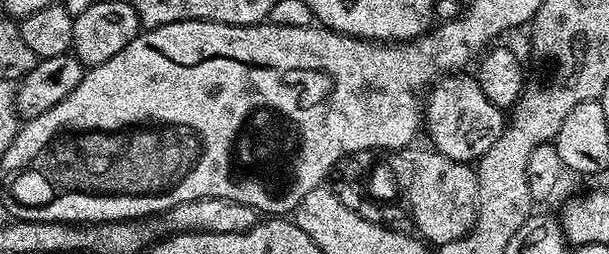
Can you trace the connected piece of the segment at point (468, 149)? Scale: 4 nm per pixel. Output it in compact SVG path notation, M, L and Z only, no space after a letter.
M448 73L427 92L422 123L435 150L459 163L471 164L481 159L486 149L498 141L506 126L506 115L501 108L486 101L486 93L482 93L471 74Z

